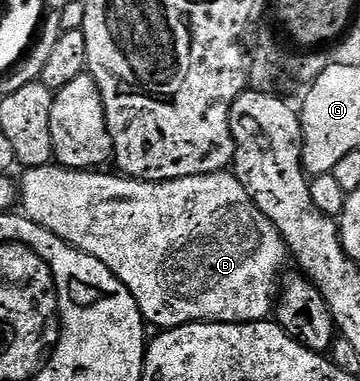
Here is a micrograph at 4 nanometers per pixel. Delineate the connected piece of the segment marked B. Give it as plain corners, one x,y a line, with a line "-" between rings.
59,164
33,166
25,169
23,173
24,179
21,177
18,182
18,206
24,217
54,232
54,236
58,236
69,246
102,260
102,264
106,264
106,268
110,268
110,272
114,272
114,276
118,276
118,280
126,284
130,296
134,296
142,312
145,323
152,325
153,322
154,325
160,326
156,328
171,328
185,326
191,322
263,322
273,313
278,287
282,282
282,271
285,269
284,261
289,261
290,255
278,228
274,228
270,220
266,220
264,213
256,207
254,200
250,200
246,188
234,173
186,176
169,182
139,182
136,178
117,176
115,173
112,175
91,170
71,170

